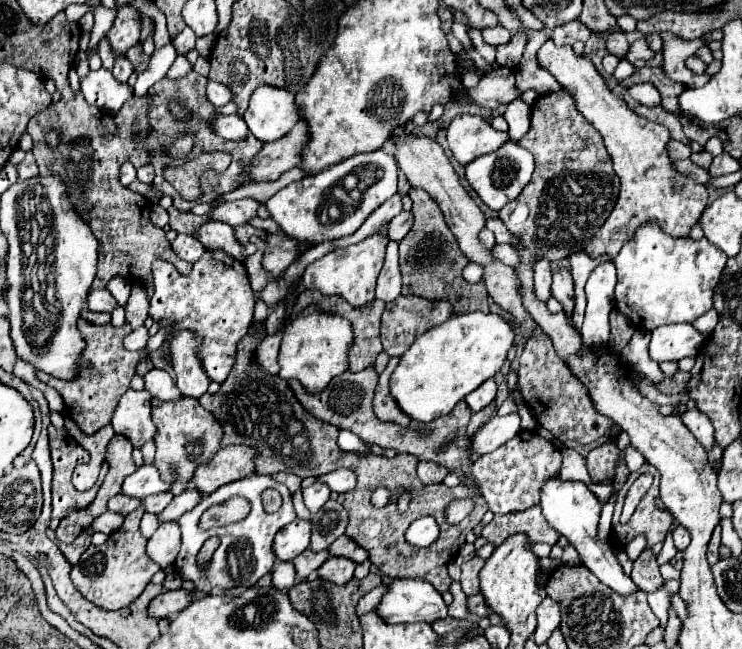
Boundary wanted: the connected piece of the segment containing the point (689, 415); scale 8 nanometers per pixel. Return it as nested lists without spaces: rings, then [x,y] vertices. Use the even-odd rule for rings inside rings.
[[[686,410],[680,414],[682,422],[688,426],[688,430],[694,434],[694,438],[708,450],[714,444],[714,426],[706,414],[700,410]]]

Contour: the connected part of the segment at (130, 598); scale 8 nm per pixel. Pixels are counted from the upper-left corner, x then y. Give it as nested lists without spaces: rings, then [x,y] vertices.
[[[144,506],[134,510],[122,524],[122,528],[102,544],[102,546],[88,546],[86,552],[80,556],[78,564],[72,566],[70,578],[74,586],[80,590],[80,594],[96,604],[102,610],[120,610],[134,602],[154,576],[154,572],[160,570],[160,566],[146,556],[146,538],[140,536],[138,524],[144,514]]]

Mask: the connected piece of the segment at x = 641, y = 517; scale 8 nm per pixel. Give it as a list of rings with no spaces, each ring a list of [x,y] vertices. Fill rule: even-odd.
[[[644,464],[640,470],[632,472],[628,482],[622,486],[620,494],[618,494],[618,500],[616,500],[616,510],[614,510],[614,520],[620,516],[620,510],[622,510],[622,502],[624,502],[624,496],[628,492],[628,488],[632,486],[632,482],[644,474],[644,472],[650,472],[654,476],[654,482],[650,486],[650,490],[646,492],[646,496],[642,498],[642,502],[638,504],[636,512],[632,514],[630,522],[626,524],[620,524],[620,522],[612,522],[612,534],[616,536],[616,544],[620,546],[626,546],[634,536],[638,534],[644,534],[648,538],[648,548],[652,548],[658,540],[664,540],[670,524],[672,524],[672,514],[670,512],[660,512],[656,506],[654,506],[654,498],[658,496],[658,484],[660,484],[660,474],[654,466],[650,464]]]

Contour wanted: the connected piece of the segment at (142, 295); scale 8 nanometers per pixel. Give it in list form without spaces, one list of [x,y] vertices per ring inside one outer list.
[[[140,284],[132,286],[132,294],[124,310],[126,310],[126,322],[132,328],[138,328],[144,324],[144,320],[148,318],[148,294],[144,286]]]

